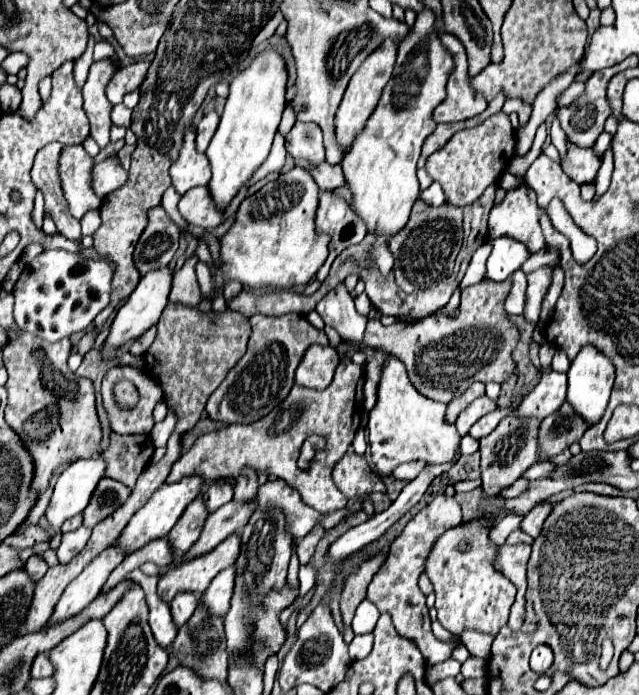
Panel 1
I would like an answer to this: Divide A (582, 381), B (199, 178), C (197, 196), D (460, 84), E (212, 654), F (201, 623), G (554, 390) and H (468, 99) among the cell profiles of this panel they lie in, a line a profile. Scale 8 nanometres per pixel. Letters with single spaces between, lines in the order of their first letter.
A
B
C
D H
E F
G

